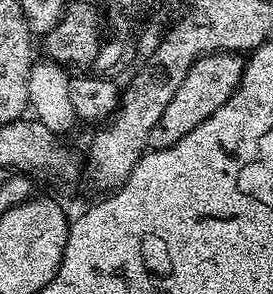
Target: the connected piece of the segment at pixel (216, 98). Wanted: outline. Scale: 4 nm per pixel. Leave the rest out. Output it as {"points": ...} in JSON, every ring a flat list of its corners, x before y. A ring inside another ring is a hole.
{"points":[[210,52,207,56,201,56,190,67,188,74,184,74,184,82,180,82,180,90,176,90,172,102,168,102,164,114,160,114,160,122,152,126,150,144,154,148,172,146,180,142,184,134,196,130,196,126,200,126,204,118,216,114,216,110,220,110,220,106,224,106,224,102,228,102,228,98,232,98,232,94,238,88,243,67,243,57,236,52]]}

